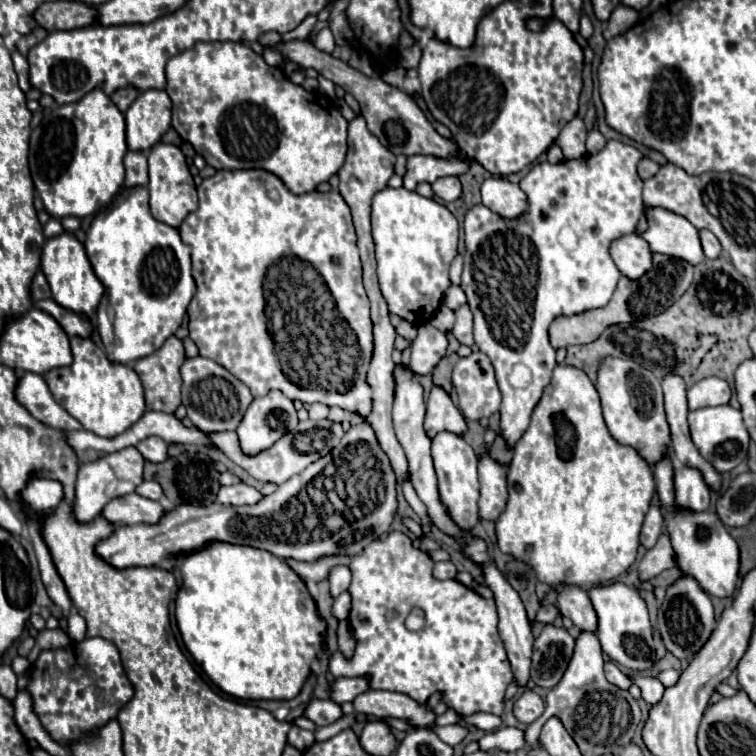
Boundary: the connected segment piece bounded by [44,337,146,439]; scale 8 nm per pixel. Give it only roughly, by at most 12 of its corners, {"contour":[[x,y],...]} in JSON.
{"contour":[[72,337],[44,375],[86,431],[114,439],[146,411],[130,365]]}

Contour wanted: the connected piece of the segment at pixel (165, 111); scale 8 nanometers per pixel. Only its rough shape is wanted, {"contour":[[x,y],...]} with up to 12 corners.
{"contour":[[146,89],[124,113],[128,149],[152,149],[172,101]]}

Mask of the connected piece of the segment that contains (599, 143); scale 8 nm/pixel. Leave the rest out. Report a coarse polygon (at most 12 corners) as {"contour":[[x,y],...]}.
{"contour":[[598,129],[591,130],[586,139],[589,155],[602,150],[607,141]]}

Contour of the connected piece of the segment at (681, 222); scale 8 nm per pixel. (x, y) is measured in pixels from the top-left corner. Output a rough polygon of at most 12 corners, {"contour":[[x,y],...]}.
{"contour":[[646,209],[640,237],[652,251],[698,265],[698,229],[686,217]]}

